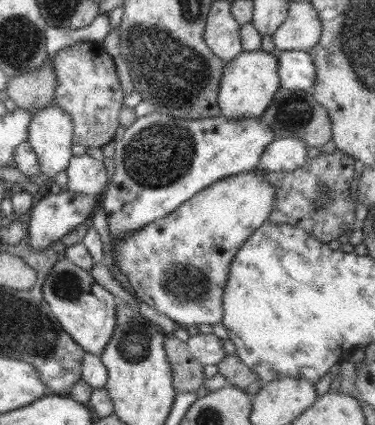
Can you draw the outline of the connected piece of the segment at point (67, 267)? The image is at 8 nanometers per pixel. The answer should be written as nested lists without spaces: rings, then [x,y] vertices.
[[[59,258],[48,271],[42,285],[42,298],[49,304],[54,317],[86,352],[101,355],[116,330],[117,298],[99,285],[90,272],[77,267],[65,258]]]

